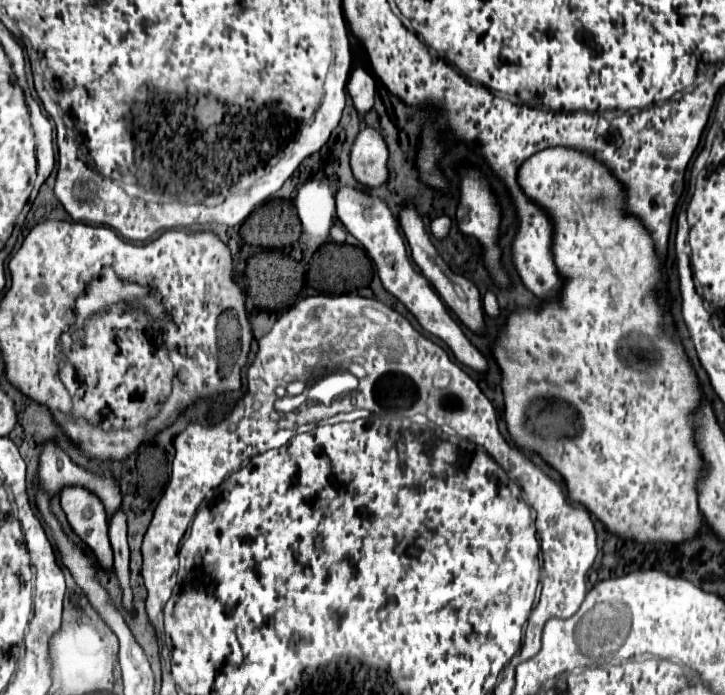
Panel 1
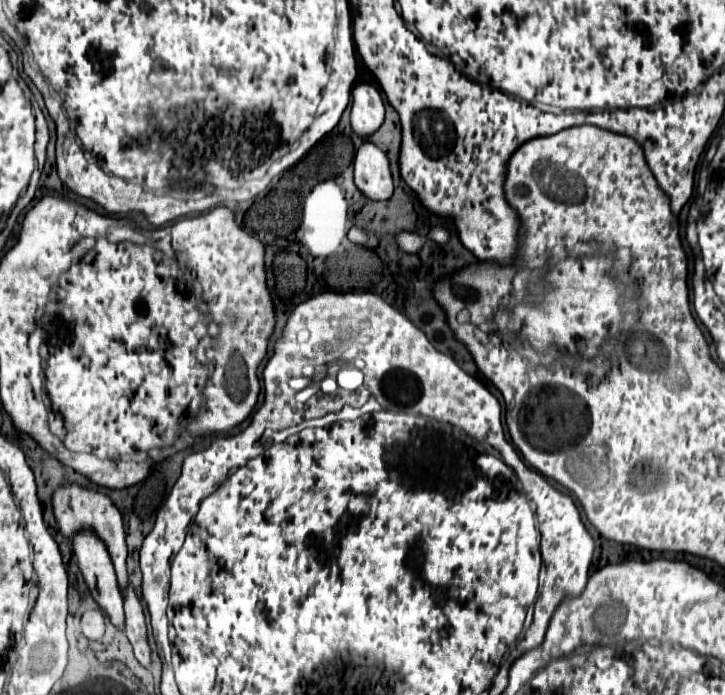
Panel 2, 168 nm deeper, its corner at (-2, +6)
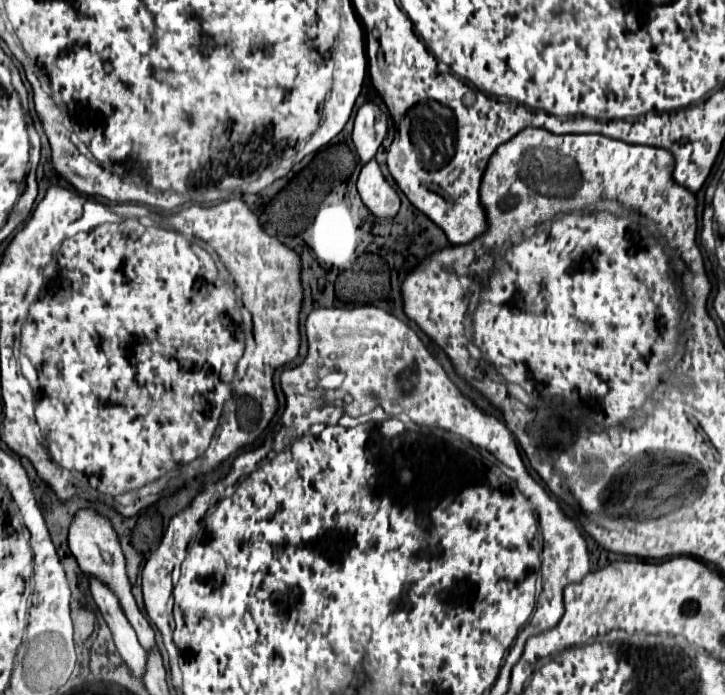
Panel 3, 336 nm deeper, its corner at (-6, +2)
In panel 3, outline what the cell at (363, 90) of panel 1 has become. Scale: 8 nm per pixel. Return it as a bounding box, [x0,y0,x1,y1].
[352,102,388,164]

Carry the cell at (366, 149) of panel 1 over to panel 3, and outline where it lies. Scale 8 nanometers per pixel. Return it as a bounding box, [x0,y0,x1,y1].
[358,160,400,218]

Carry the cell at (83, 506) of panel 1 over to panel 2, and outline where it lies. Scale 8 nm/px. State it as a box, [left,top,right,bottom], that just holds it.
[74,528,124,628]

